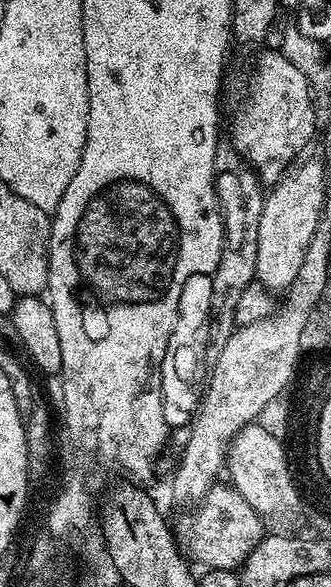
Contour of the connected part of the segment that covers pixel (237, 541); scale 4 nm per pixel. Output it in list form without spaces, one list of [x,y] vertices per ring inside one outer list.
[[[229,483],[221,484],[214,484],[212,489],[207,490],[194,508],[198,509],[194,511],[193,517],[182,523],[181,533],[179,529],[179,545],[190,560],[195,559],[203,563],[202,566],[236,570],[244,564],[251,551],[261,541],[263,520],[237,489]]]

